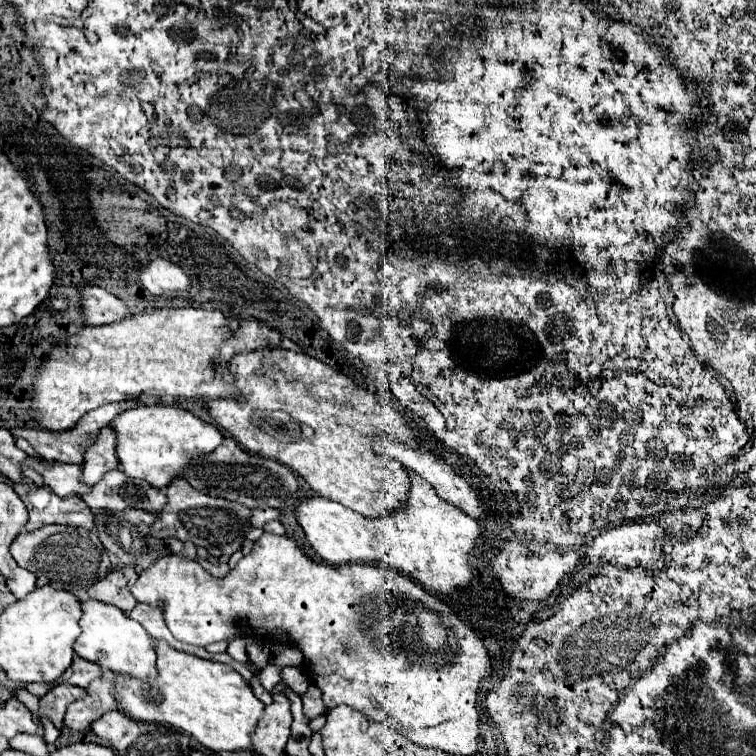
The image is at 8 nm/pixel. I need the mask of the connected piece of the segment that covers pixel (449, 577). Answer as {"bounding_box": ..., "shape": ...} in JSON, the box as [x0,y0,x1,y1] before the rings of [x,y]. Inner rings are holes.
{"bounding_box":[296,473,480,593],"shape":[[[410,473],[410,491],[406,505],[382,515],[364,517],[326,497],[302,499],[296,507],[296,521],[304,529],[310,547],[318,557],[332,565],[370,563],[398,571],[432,591],[450,593],[466,587],[472,579],[468,555],[480,535],[480,525],[458,507],[442,501],[434,487]]]}

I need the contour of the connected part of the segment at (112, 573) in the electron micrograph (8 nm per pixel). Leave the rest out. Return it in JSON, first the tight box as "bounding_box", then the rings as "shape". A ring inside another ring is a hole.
{"bounding_box":[88,565,138,613],"shape":[[[134,565],[112,567],[104,579],[96,581],[88,589],[88,595],[102,601],[102,603],[112,603],[118,609],[124,609],[126,613],[130,613],[136,603],[134,595],[130,593],[130,587],[136,581],[136,577],[138,575],[136,575]]]}

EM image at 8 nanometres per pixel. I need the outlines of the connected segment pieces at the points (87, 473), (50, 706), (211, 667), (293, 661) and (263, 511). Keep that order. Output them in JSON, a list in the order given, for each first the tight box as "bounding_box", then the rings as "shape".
[{"bounding_box":[82,427,118,485],"shape":[[[108,427],[98,431],[96,441],[84,451],[84,463],[82,463],[82,483],[94,485],[102,479],[102,475],[110,469],[118,467],[118,459],[114,453],[116,437],[114,431]]]},{"bounding_box":[34,683,84,727],"shape":[[[60,683],[56,685],[46,697],[40,699],[40,707],[38,711],[34,713],[34,721],[40,723],[40,717],[48,717],[54,727],[62,727],[62,721],[64,721],[64,713],[68,709],[68,705],[72,701],[76,701],[78,697],[82,697],[84,689],[82,687],[74,687],[70,683]]]},{"bounding_box":[112,641,264,751],"shape":[[[154,641],[154,651],[158,655],[156,679],[138,679],[120,673],[112,675],[114,699],[120,711],[138,721],[158,723],[188,733],[210,751],[252,751],[250,733],[264,711],[264,703],[254,697],[240,673],[230,665],[176,651],[166,641]]]},{"bounding_box":[270,647,304,667],"shape":[[[286,647],[284,651],[280,651],[280,653],[276,653],[274,655],[274,659],[270,657],[270,663],[274,663],[274,665],[280,665],[280,667],[300,667],[302,665],[302,661],[304,661],[304,657],[302,657],[302,653],[300,653],[300,649],[296,649],[296,647]]]},{"bounding_box":[250,507,278,527],"shape":[[[258,507],[252,511],[252,517],[250,517],[250,523],[252,527],[262,527],[264,523],[272,521],[272,519],[278,519],[278,509],[270,509],[270,507]]]}]

